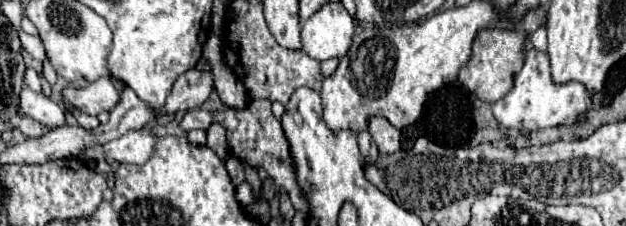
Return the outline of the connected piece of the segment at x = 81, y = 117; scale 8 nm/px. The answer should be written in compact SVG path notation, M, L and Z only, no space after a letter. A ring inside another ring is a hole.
M75 111L73 115L75 115L77 123L79 123L83 129L95 129L95 127L99 127L99 119L97 119L97 117L91 117L91 115L83 113L83 111Z

